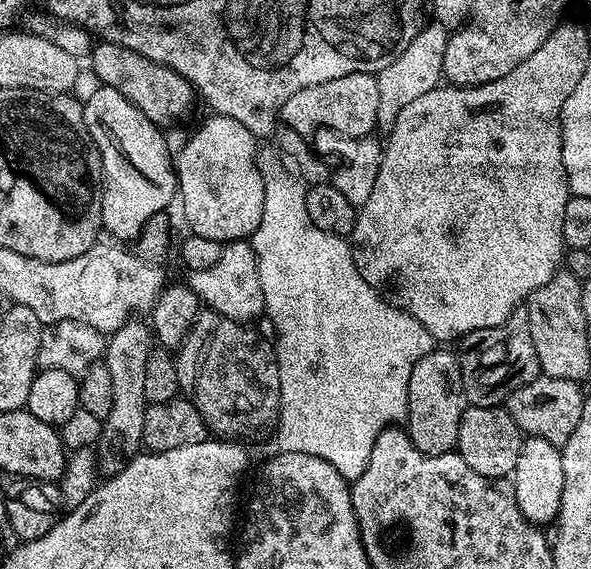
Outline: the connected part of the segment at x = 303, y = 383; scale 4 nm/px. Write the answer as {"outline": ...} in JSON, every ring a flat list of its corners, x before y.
{"outline":[[268,146,268,149,261,151,256,158,256,170,258,181,260,180,260,221,252,232,250,243,256,255,258,266,258,278,262,282,262,294,264,295,264,312,272,319,276,327,276,365,280,367,280,414,274,425,276,432,276,448,282,452,293,452,294,454,310,454,330,462,338,474,342,474,345,480,351,482,366,470,370,450,374,450,374,442,384,428,399,425,408,415,408,387,410,386,410,374,414,366,426,354,434,351,434,341,430,330,422,326,422,322,414,319,409,312,404,312,390,301,385,300,377,289,366,283,362,274,358,274,358,266,352,257,352,248,349,241,343,236,326,234,326,230,318,230,310,222,310,214,306,214,306,194,308,188,303,180,294,179,290,170,282,162,279,152,275,147]]}

